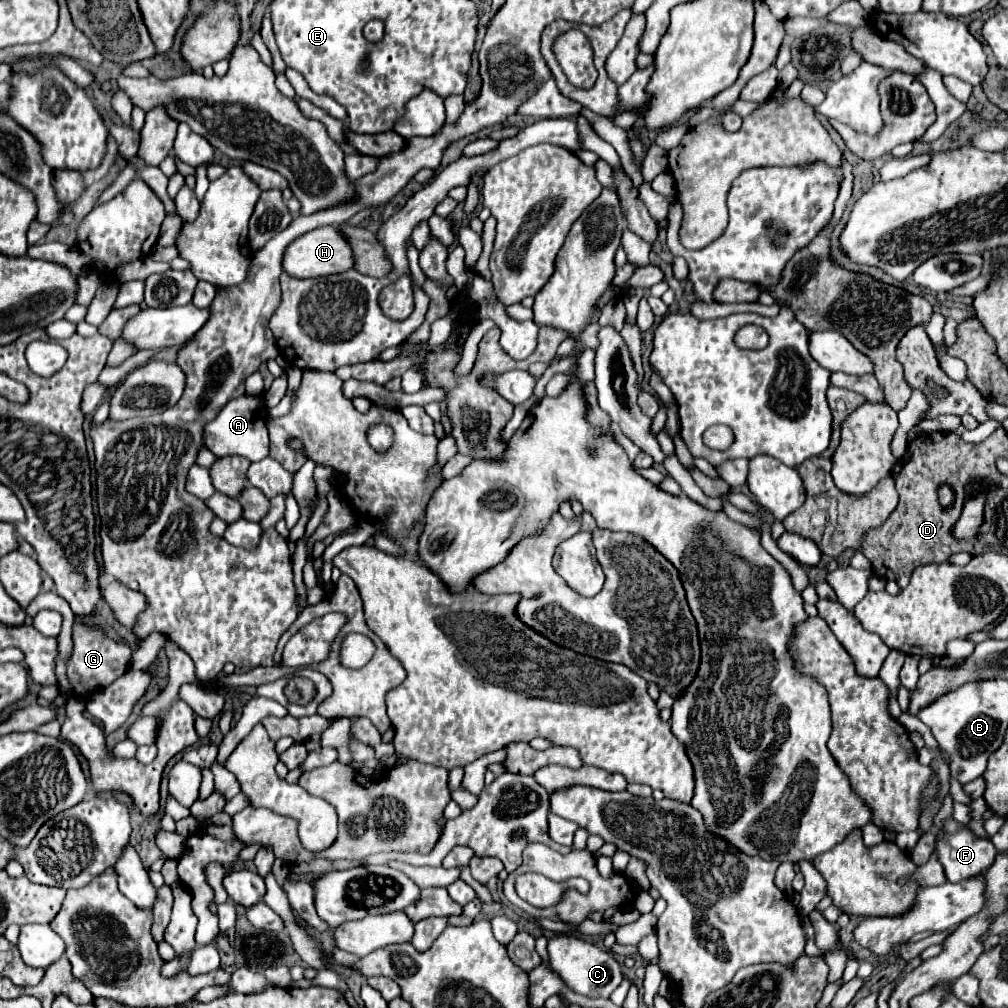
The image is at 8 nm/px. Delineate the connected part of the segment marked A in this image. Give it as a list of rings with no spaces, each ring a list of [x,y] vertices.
[[[240,396],[228,402],[218,416],[204,426],[204,446],[220,456],[244,456],[250,462],[258,462],[268,456],[268,434],[266,434],[266,406],[264,398],[258,396]]]

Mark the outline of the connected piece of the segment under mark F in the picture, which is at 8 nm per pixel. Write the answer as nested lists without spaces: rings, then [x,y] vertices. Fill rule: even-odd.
[[[954,818],[944,822],[942,832],[944,836],[936,838],[934,850],[948,882],[976,878],[992,866],[998,850],[988,838],[978,838],[968,826]]]

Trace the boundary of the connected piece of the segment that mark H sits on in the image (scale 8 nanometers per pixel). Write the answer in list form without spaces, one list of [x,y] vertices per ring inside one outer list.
[[[322,226],[296,238],[286,248],[284,258],[282,258],[282,268],[288,276],[294,276],[294,278],[314,278],[314,276],[328,276],[328,274],[344,272],[352,268],[352,250],[348,242],[344,242],[344,236],[338,232],[336,226]]]

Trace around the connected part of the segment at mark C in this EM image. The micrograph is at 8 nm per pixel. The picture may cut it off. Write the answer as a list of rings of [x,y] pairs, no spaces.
[[[556,936],[548,942],[548,956],[552,970],[564,980],[564,984],[582,996],[588,998],[610,998],[610,994],[618,988],[622,982],[620,964],[614,960],[614,956],[606,950],[596,948],[590,942],[584,942],[574,936]]]

